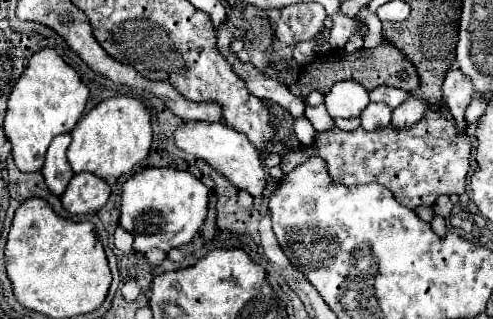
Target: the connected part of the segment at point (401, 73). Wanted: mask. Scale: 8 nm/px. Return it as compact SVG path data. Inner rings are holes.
M387 41L377 45L375 49L359 49L353 53L347 53L345 49L331 49L325 55L317 55L309 65L301 69L297 83L301 95L307 97L311 91L321 91L325 95L337 81L345 81L345 79L353 79L361 83L367 91L379 85L391 85L415 93L419 87L417 69L413 69L413 63L409 63L409 59L405 59L405 55L401 55L401 51L397 51L397 47L393 47Z

